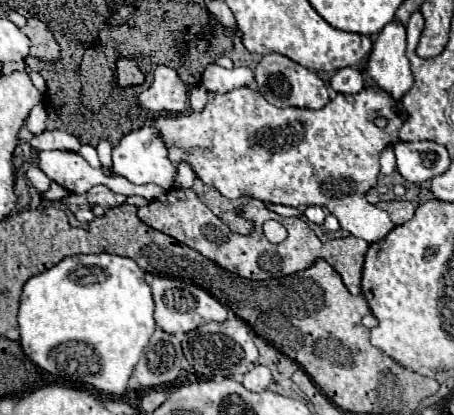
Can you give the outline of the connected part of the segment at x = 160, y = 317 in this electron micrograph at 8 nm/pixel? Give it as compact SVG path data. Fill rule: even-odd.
M154 276L150 282L152 296L154 296L154 320L156 324L170 334L178 332L190 332L192 328L198 328L208 322L222 322L228 318L226 308L208 292L204 292L200 286L194 286L190 282L182 282L178 278L164 278L164 276Z

